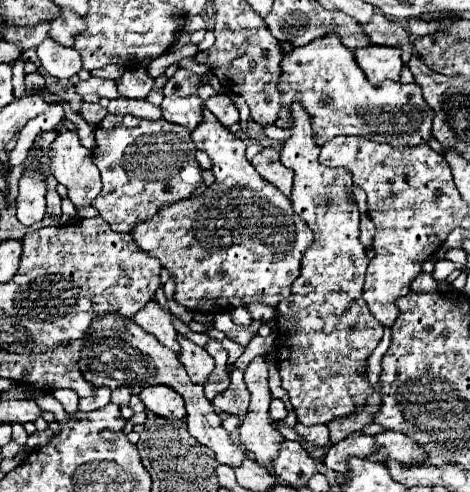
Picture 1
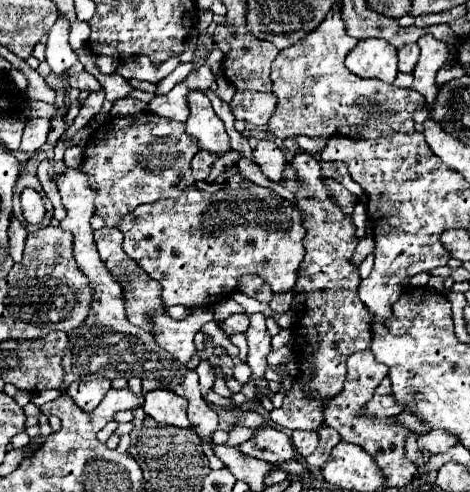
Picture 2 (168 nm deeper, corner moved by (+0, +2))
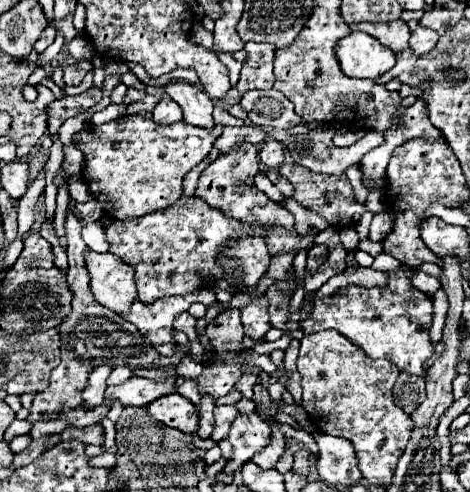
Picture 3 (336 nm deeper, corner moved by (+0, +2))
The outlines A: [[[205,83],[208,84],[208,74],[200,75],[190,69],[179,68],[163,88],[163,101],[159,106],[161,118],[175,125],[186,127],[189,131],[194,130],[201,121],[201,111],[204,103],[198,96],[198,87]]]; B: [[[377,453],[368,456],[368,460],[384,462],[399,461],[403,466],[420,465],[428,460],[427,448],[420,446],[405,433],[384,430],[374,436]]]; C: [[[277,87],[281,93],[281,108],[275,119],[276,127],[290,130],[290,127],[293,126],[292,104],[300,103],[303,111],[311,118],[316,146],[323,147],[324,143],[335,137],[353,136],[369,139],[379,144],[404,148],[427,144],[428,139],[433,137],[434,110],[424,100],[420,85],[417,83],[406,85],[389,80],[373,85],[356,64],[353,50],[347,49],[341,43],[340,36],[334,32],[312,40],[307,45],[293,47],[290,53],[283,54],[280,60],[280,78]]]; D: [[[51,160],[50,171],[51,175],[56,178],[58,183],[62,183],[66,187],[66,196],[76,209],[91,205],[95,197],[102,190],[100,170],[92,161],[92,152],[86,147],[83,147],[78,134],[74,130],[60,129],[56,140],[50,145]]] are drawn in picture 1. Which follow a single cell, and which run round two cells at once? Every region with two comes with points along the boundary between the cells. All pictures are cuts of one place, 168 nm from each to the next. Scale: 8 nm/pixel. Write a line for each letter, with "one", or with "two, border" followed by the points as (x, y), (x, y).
A: one
B: one
C: one
D: one

